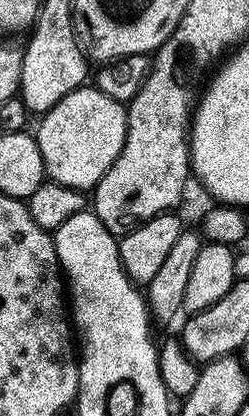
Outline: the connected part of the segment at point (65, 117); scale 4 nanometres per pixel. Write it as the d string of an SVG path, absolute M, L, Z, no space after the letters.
M84 88L65 96L53 112L42 115L43 123L37 129L48 179L74 190L94 191L125 148L129 129L127 114L129 110L124 103L111 99L98 88Z

